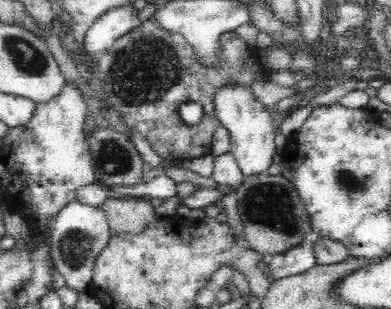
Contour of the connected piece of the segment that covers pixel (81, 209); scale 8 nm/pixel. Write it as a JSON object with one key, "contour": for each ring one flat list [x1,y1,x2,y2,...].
{"contour":[[77,201,66,204,51,226,53,266,65,278,68,288,86,292,98,255,111,240,109,222,100,207,89,206]]}

